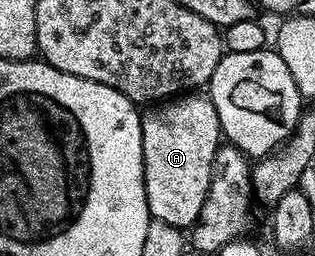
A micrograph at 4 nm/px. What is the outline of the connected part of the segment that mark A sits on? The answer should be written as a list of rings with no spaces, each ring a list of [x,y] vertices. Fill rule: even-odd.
[[[185,93],[146,109],[141,116],[141,134],[149,214],[180,229],[192,228],[206,201],[214,157],[221,145],[218,112],[203,93]]]

